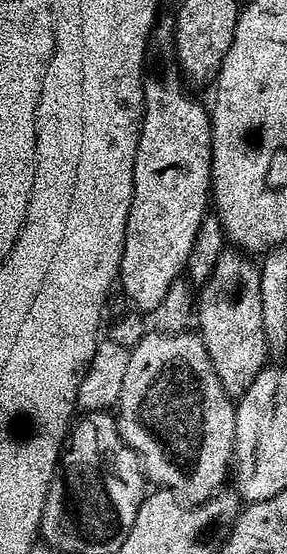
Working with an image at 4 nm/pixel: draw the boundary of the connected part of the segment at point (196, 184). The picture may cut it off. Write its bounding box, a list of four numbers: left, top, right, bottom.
[118,19,212,311]

